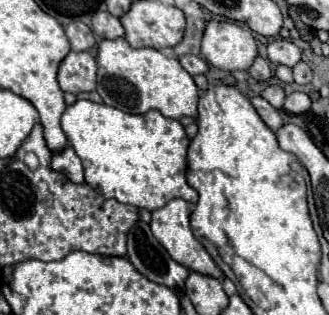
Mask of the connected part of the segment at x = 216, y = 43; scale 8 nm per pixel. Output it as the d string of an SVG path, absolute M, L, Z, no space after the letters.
M211 20L205 28L201 54L211 66L227 72L249 70L259 56L257 42L249 28L217 20Z

